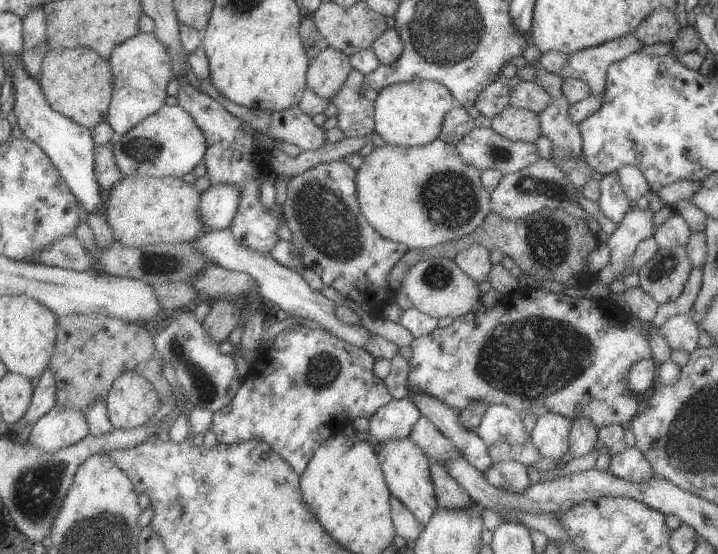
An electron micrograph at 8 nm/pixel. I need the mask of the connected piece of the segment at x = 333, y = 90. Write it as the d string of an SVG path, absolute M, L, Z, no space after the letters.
M328 47L316 58L309 59L307 87L320 98L331 100L344 86L352 69L347 54L334 47Z

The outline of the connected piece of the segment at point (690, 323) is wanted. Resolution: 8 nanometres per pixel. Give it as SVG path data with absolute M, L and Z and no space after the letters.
M690 315L673 316L659 328L671 350L685 350L691 353L699 347L698 340L702 328Z

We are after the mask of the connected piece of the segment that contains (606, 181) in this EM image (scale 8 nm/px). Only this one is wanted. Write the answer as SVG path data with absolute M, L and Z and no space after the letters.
M616 171L602 175L600 180L601 195L599 206L608 222L614 224L622 222L626 213L630 210L630 200L620 184L620 178Z

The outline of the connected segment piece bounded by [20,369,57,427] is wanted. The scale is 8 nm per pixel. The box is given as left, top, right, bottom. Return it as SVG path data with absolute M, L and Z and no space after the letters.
M47 369L40 376L38 386L34 388L34 396L30 408L26 410L26 414L20 419L22 424L32 426L38 418L42 418L46 412L50 412L56 404L56 378L54 372Z

